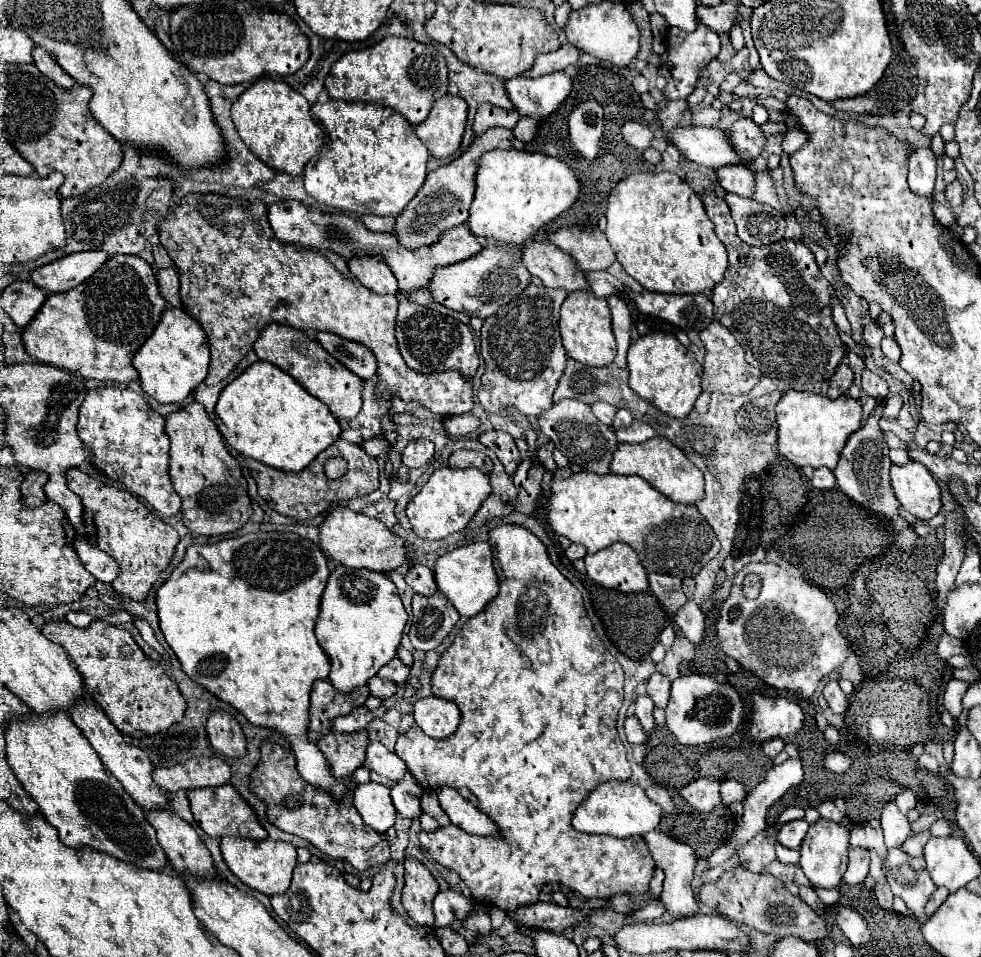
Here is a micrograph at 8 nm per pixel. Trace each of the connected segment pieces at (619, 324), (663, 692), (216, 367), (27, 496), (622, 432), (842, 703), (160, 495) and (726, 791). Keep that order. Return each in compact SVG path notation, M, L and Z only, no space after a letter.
M614 294L608 296L608 308L610 308L610 312L612 312L612 330L614 330L616 344L618 344L614 362L618 364L618 368L626 368L626 352L628 352L628 348L630 348L630 324L632 324L630 310L628 310L628 306L626 306L618 296L614 296Z
M652 674L648 678L648 694L652 696L652 700L658 708L666 708L668 700L670 700L670 686L672 686L672 682L664 674Z
M188 194L180 198L164 220L156 226L160 230L160 244L170 254L174 268L180 274L180 296L184 310L194 316L208 334L210 342L210 372L204 384L214 386L222 382L232 368L246 356L246 350L252 349L260 330L270 322L290 324L300 330L326 330L348 340L360 340L366 344L378 360L378 390L384 396L398 394L402 400L416 400L424 408L440 416L454 416L472 410L472 378L464 378L458 370L446 370L436 374L422 374L406 368L398 352L398 342L394 336L396 328L396 296L380 296L372 290L366 290L348 270L348 264L338 254L322 254L312 248L296 248L294 244L282 244L276 240L270 224L264 200L242 200L222 194Z
M30 470L22 484L20 484L20 492L24 498L24 504L30 508L36 508L38 504L46 502L46 494L44 494L44 484L46 484L48 476L42 470Z
M634 420L628 428L616 430L616 436L618 436L620 442L632 442L634 444L634 442L646 442L646 440L658 436L658 434L650 424L642 422L642 420Z
M830 680L830 682L824 686L822 696L826 698L826 702L828 702L828 706L830 706L830 710L832 710L834 714L844 714L844 712L846 712L846 708L848 708L848 698L846 698L846 694L840 690L838 680Z
M100 386L86 392L84 402L80 404L80 418L78 418L78 436L82 442L92 448L90 464L106 474L112 482L120 484L124 490L146 498L148 504L165 517L173 516L180 511L180 496L174 492L170 476L168 476L168 436L164 432L164 418L154 412L142 394L124 388L124 386Z
M726 780L720 786L720 794L722 794L722 800L726 804L732 804L732 802L738 802L738 800L746 798L746 788L738 780Z

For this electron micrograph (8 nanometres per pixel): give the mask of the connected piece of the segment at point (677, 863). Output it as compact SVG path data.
M652 830L644 836L652 856L654 856L654 862L656 866L660 866L666 874L666 880L664 880L664 890L662 890L662 896L660 900L664 902L666 906L666 912L674 914L676 918L682 918L682 916L690 916L690 914L698 914L698 904L694 900L694 894L692 894L692 888L690 888L690 882L694 878L694 868L696 868L696 852L692 850L692 846L684 840L678 840L678 838L672 838L668 836L666 832L662 830Z

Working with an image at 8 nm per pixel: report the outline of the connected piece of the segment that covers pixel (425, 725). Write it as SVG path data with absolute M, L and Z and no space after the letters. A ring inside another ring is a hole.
M428 696L414 704L416 724L432 738L448 738L460 724L460 710L454 702Z

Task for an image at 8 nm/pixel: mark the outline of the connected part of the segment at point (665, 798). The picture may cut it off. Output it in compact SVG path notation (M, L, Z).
M652 784L650 788L646 788L646 794L648 794L650 800L654 800L656 804L660 804L664 812L672 812L674 800L672 800L672 796L670 796L670 792L666 788L662 788L658 784Z

